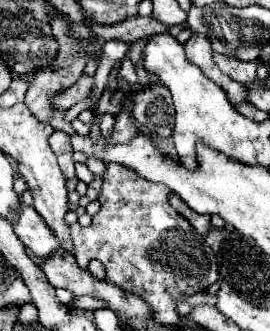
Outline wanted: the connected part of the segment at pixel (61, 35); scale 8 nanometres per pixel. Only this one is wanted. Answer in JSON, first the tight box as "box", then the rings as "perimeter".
{"box":[24,19,86,135],"perimeter":[[[54,19],[54,21],[50,23],[50,27],[52,27],[52,34],[59,44],[58,57],[56,57],[48,67],[42,67],[40,71],[34,73],[24,103],[30,107],[32,115],[34,115],[38,121],[44,121],[44,123],[52,125],[54,129],[62,129],[62,131],[66,131],[66,133],[72,135],[72,131],[74,131],[72,125],[62,119],[62,117],[64,117],[62,111],[54,111],[54,109],[52,109],[50,97],[52,97],[56,91],[74,85],[74,83],[82,77],[82,69],[84,69],[84,65],[86,65],[86,59],[84,59],[86,55],[80,53],[80,47],[78,47],[78,45],[74,45],[74,41],[70,39],[70,31],[68,31],[68,27],[66,27],[66,23],[64,23],[62,19]]]}

